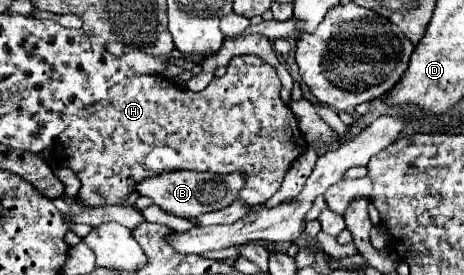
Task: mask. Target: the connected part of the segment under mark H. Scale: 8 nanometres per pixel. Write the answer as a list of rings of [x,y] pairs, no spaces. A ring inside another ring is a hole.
[[[255,55],[233,57],[227,65],[223,77],[215,77],[203,91],[189,91],[177,85],[175,79],[161,75],[135,75],[121,81],[109,89],[107,99],[83,107],[73,119],[73,123],[59,135],[53,157],[57,165],[65,165],[75,171],[81,181],[79,199],[85,207],[119,205],[125,195],[133,191],[131,187],[145,179],[167,171],[191,169],[209,171],[215,175],[241,173],[245,175],[245,185],[241,187],[237,199],[245,201],[249,209],[261,207],[269,197],[281,189],[281,183],[291,169],[293,161],[305,151],[305,137],[297,127],[297,117],[287,103],[281,101],[281,81],[275,69]]]

